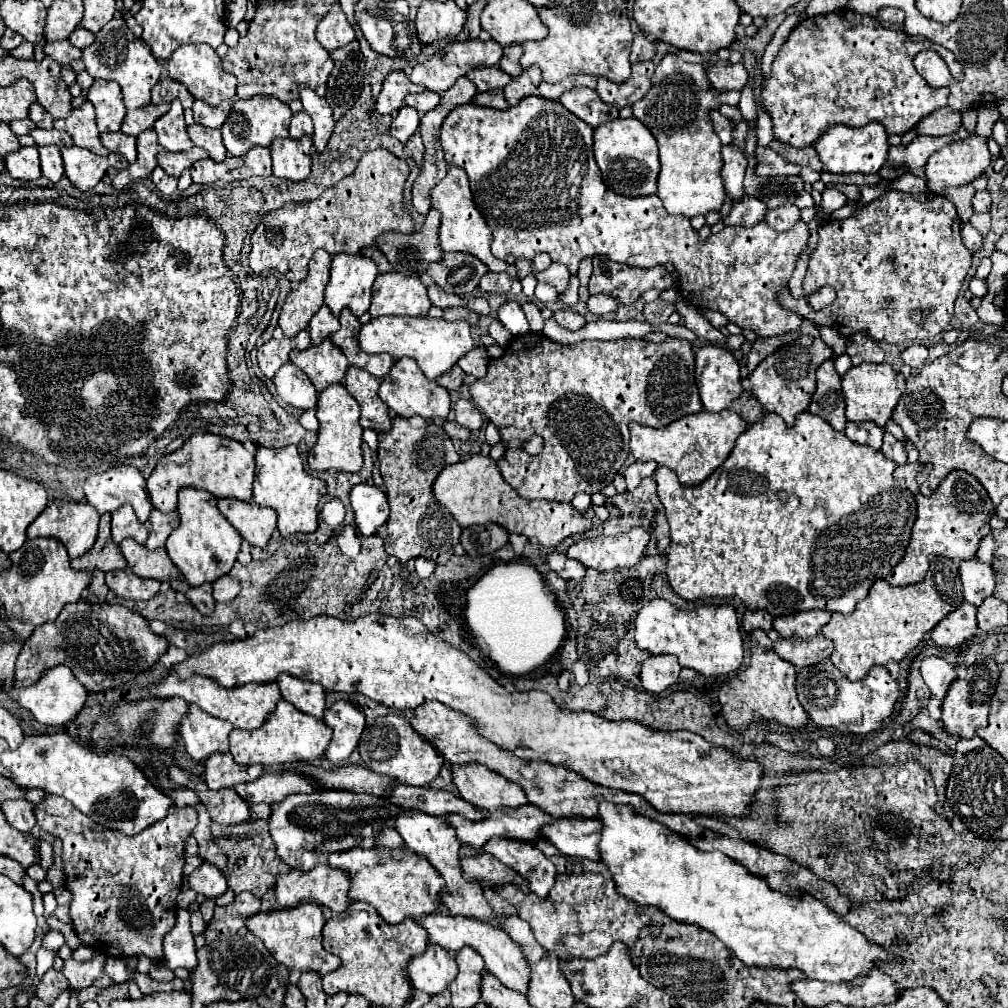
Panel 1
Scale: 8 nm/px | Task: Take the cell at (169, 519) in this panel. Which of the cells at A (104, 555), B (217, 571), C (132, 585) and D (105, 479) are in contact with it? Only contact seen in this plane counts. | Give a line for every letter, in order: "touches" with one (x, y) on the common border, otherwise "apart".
A: apart
B: touches (174, 528)
C: apart
D: touches (149, 515)

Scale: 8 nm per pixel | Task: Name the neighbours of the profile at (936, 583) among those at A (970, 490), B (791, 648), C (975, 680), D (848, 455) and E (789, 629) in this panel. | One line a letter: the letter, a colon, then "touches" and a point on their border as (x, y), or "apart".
A: touches (924, 576)
B: touches (831, 642)
C: apart
D: touches (858, 602)
E: touches (826, 624)

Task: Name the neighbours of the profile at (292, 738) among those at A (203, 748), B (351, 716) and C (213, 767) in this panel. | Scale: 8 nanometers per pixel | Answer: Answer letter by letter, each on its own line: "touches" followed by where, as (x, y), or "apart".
A: touches (228, 739)
B: touches (330, 738)
C: touches (243, 764)

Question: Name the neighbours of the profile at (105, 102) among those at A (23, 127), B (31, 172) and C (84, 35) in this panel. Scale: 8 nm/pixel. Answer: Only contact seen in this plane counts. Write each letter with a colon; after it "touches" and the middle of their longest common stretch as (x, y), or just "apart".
A: apart
B: apart
C: apart

